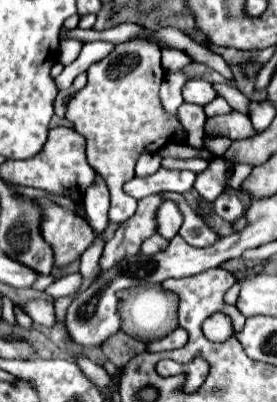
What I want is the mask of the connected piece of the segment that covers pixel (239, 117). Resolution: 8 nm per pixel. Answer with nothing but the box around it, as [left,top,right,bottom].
[205,112,257,140]

